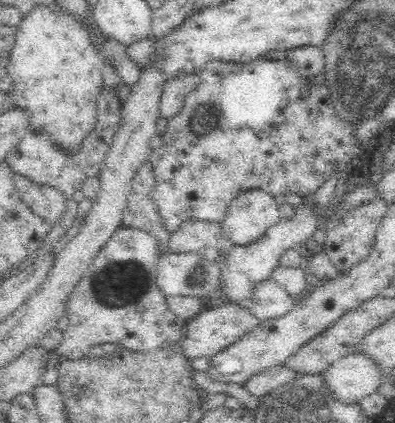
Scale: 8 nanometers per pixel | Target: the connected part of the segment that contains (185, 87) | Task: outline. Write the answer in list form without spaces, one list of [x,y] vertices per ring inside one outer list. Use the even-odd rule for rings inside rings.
[[[179,73],[175,78],[167,80],[159,98],[160,117],[169,119],[177,115],[198,82],[196,73]]]

